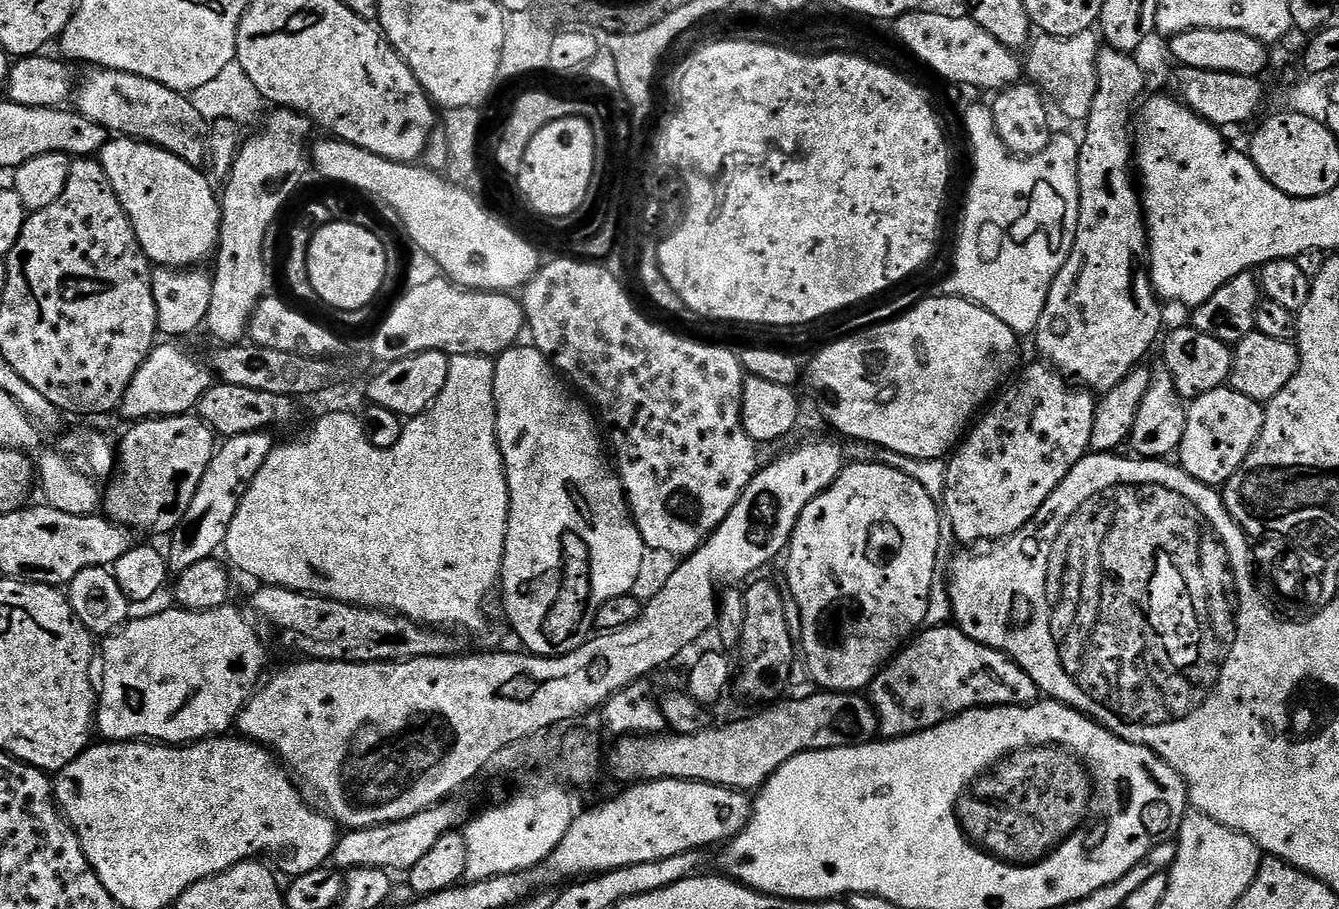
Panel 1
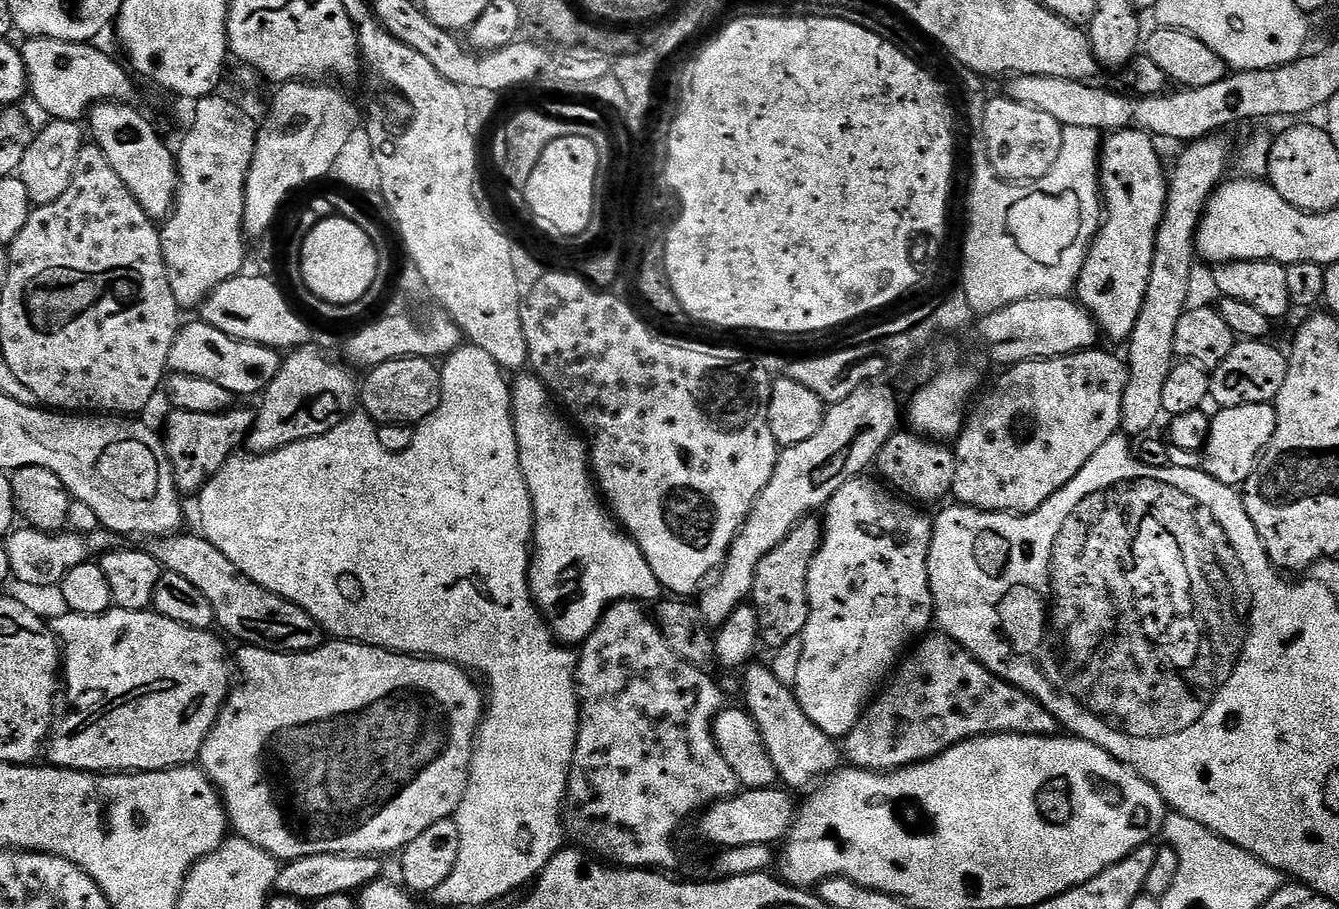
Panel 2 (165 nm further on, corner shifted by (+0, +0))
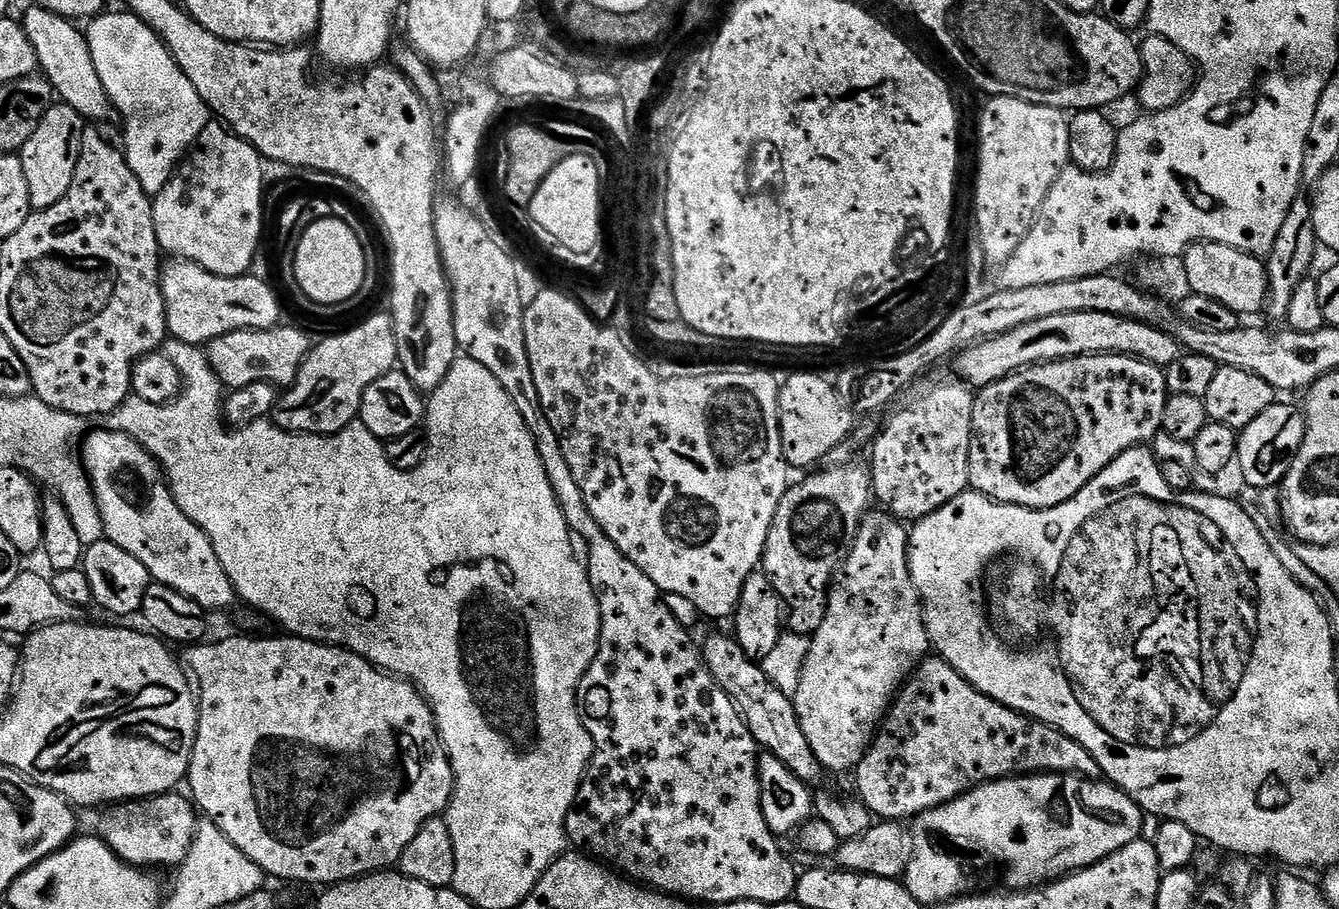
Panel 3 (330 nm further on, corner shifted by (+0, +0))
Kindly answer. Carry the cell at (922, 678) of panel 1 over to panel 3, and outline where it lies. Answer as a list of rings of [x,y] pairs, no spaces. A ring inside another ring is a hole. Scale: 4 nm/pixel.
[[[932,654],[921,660],[896,693],[876,735],[856,765],[854,775],[859,799],[873,817],[902,822],[906,816],[915,818],[921,812],[929,812],[931,808],[956,799],[961,792],[968,791],[973,782],[986,782],[1007,774],[1028,774],[1033,770],[1075,772],[1089,778],[1101,775],[1098,762],[1094,762],[1074,738],[1060,732],[1053,724],[1044,724],[1033,716],[1016,712],[980,692],[969,680],[962,678],[954,666]]]

